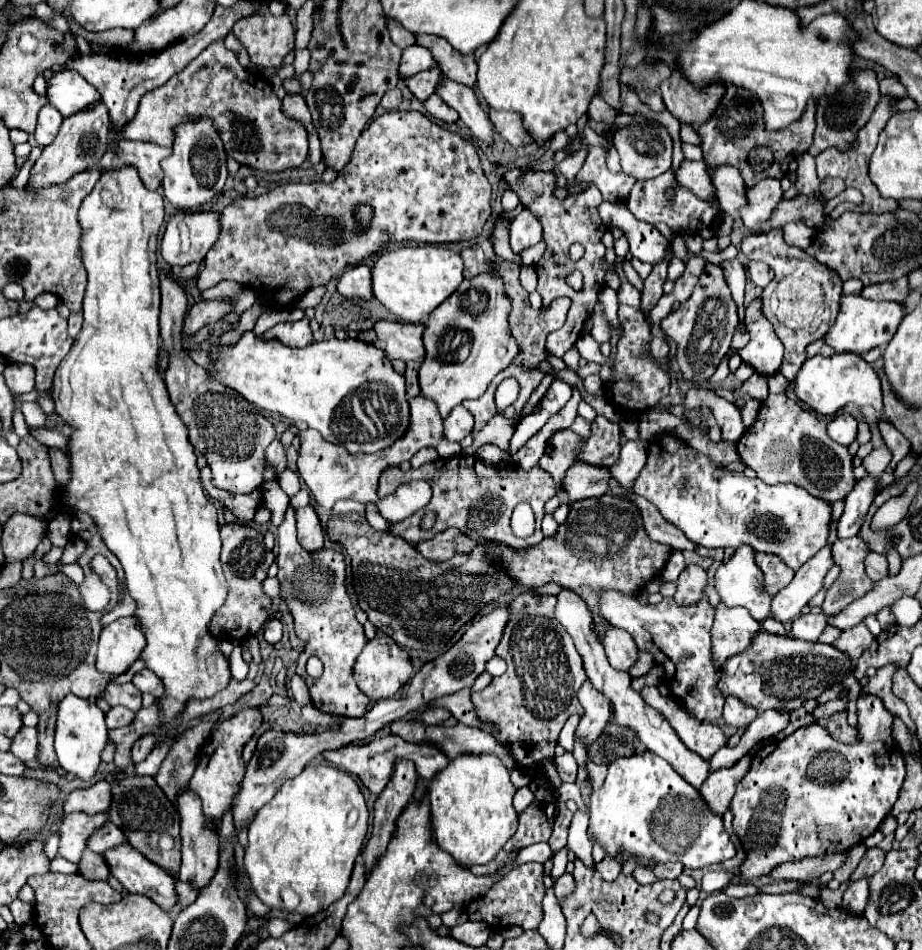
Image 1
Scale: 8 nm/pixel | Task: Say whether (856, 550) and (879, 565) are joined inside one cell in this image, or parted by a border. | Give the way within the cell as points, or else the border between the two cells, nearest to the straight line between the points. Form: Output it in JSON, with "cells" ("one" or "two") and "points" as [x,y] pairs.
{"cells":"two","points":[[869,550],[869,553],[866,555],[866,558],[864,559],[864,567],[866,575],[868,575],[868,577],[872,581],[874,581],[875,584]]}

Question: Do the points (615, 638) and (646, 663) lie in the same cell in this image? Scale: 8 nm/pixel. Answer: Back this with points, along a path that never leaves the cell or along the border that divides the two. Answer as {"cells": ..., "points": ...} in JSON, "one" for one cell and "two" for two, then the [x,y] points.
{"cells":"two","points":[[629,674],[630,669],[632,669],[632,667],[638,662],[639,651]]}

